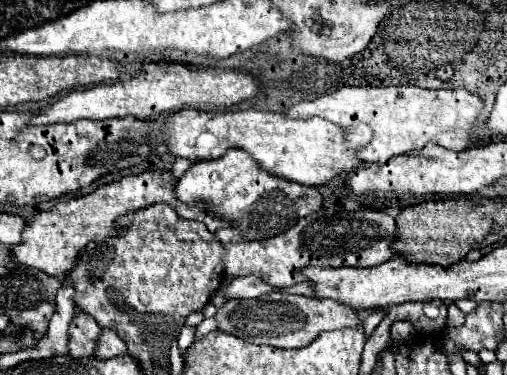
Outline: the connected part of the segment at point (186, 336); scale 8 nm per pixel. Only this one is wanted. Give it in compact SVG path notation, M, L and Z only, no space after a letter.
M186 325L186 327L182 329L182 337L180 337L180 347L182 347L182 353L186 353L186 349L194 343L194 335L196 335L196 327Z

